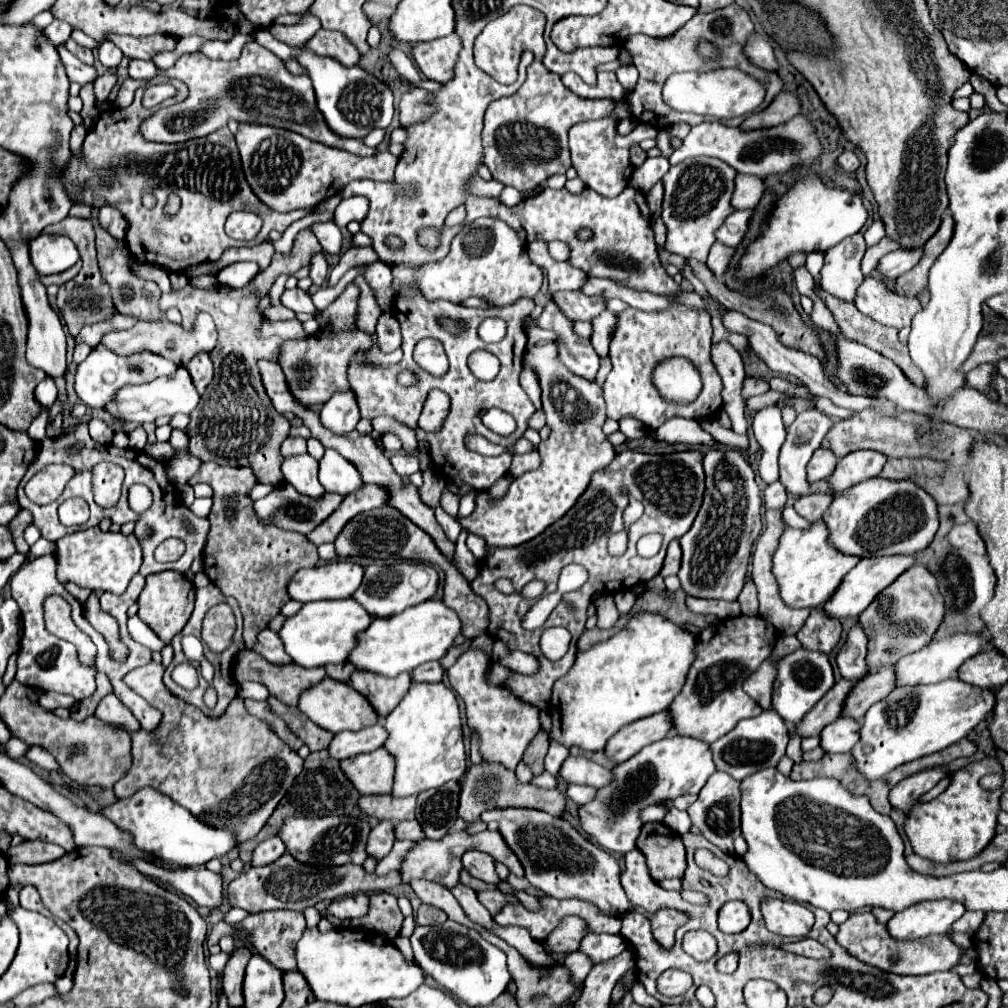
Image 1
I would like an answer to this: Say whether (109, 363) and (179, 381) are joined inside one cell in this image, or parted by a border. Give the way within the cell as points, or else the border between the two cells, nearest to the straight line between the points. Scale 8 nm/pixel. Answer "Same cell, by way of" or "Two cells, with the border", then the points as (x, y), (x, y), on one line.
Two cells, with the border (105, 409), (109, 403), (113, 403), (117, 393), (122, 388), (145, 384), (162, 376), (172, 375), (178, 370), (179, 366)

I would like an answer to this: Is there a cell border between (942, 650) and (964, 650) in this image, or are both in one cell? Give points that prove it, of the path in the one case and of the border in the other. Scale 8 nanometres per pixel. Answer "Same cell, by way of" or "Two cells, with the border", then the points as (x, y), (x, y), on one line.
Same cell, by way of (953, 650)

